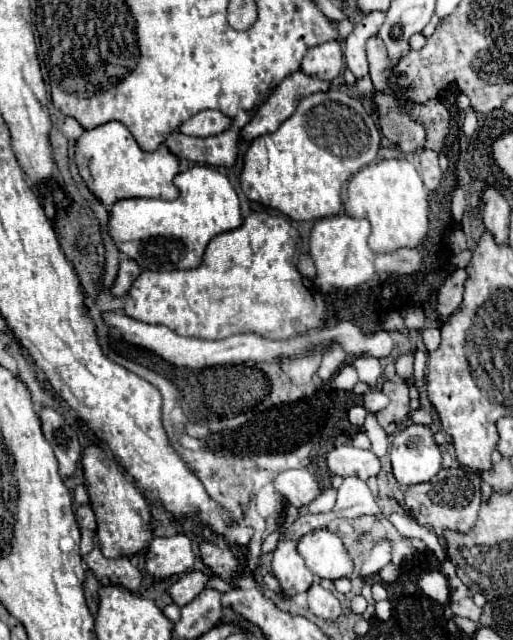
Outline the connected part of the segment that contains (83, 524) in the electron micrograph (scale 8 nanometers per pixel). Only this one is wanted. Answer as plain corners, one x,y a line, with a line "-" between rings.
79,505
75,515
77,515
77,523
81,529
91,529
91,531
95,529
95,515
89,505

